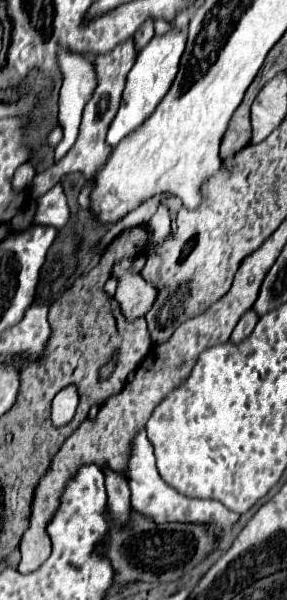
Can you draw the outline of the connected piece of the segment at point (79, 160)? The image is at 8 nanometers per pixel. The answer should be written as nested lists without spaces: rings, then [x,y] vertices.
[[[133,38],[131,40],[125,40],[123,44],[119,44],[119,48],[113,48],[111,52],[107,54],[99,54],[93,58],[93,64],[95,66],[95,74],[97,74],[97,88],[93,90],[89,102],[85,104],[85,110],[83,110],[83,120],[81,120],[81,128],[79,128],[79,136],[77,136],[77,142],[73,144],[73,148],[59,160],[59,166],[65,174],[83,174],[87,180],[95,178],[97,172],[105,166],[109,154],[111,154],[111,146],[107,146],[105,142],[105,134],[107,134],[107,128],[113,120],[113,116],[117,114],[119,110],[119,102],[121,102],[121,92],[125,88],[125,78],[131,70],[131,66],[135,64],[135,58],[137,58],[137,52],[135,52],[135,42]]]

